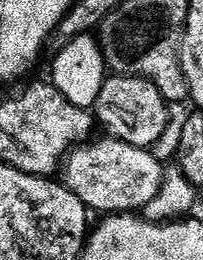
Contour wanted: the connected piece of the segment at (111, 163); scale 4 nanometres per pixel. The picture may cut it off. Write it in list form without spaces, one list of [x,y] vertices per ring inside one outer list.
[[[109,136],[103,139],[79,145],[68,154],[62,166],[62,182],[93,213],[139,213],[161,188],[165,167],[149,149],[132,147]]]

